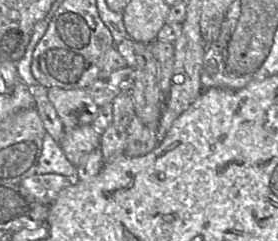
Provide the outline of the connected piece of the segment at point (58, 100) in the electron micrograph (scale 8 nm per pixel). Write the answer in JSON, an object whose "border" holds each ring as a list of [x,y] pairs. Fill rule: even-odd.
{"border":[[[51,87],[47,89],[47,95],[65,130],[92,125],[98,115],[100,107],[94,102],[87,89]]]}

